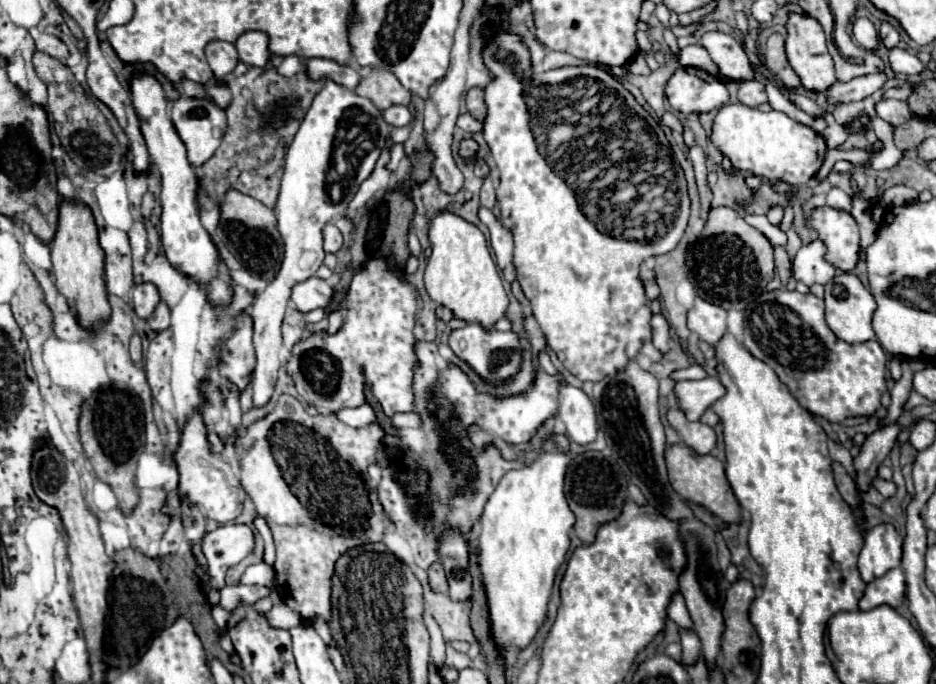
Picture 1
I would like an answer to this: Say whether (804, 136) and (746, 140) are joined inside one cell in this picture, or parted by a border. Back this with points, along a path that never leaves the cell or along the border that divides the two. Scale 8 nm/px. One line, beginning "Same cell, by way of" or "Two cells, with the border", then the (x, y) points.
Same cell, by way of (775, 142)

